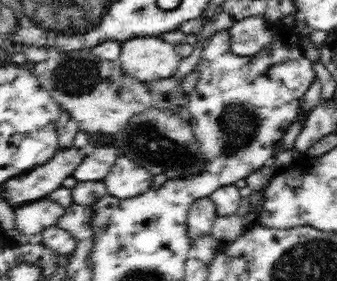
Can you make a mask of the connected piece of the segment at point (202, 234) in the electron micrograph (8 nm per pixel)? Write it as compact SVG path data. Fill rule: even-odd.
M200 198L192 202L186 218L186 236L190 238L190 248L196 244L196 240L212 236L216 218L216 204L210 198Z

